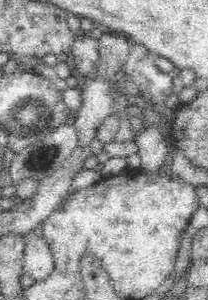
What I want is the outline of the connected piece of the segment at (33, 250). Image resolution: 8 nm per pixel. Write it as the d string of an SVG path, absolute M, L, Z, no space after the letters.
M34 227L24 237L24 259L22 259L22 271L24 275L30 275L34 283L42 283L54 273L54 255L50 251L48 241L44 239L44 229Z

